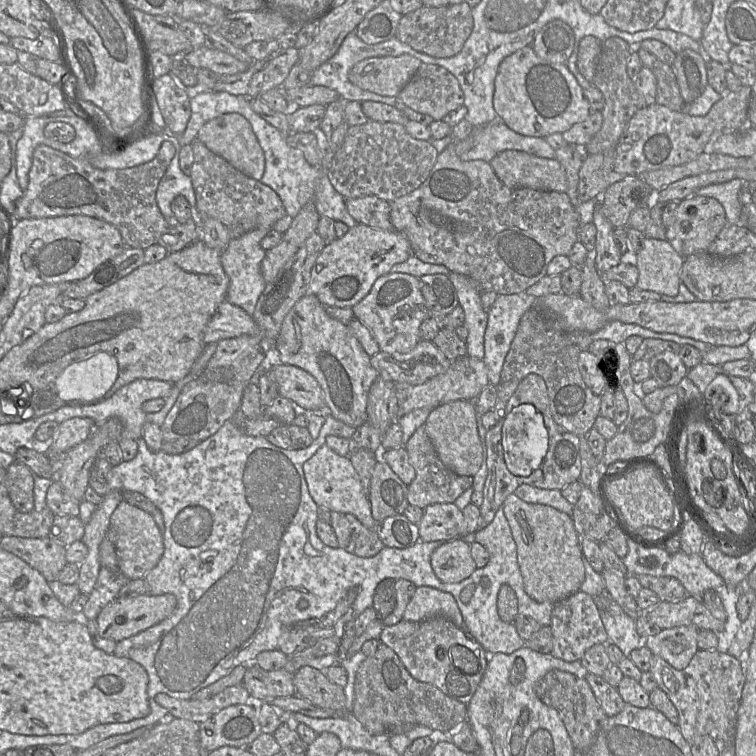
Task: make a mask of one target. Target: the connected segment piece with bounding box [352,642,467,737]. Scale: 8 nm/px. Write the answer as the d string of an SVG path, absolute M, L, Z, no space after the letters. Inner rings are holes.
M380 642L375 654L367 657L357 671L352 714L373 735L389 734L390 737L407 725L424 725L448 732L467 721L467 704L412 677L395 651Z

